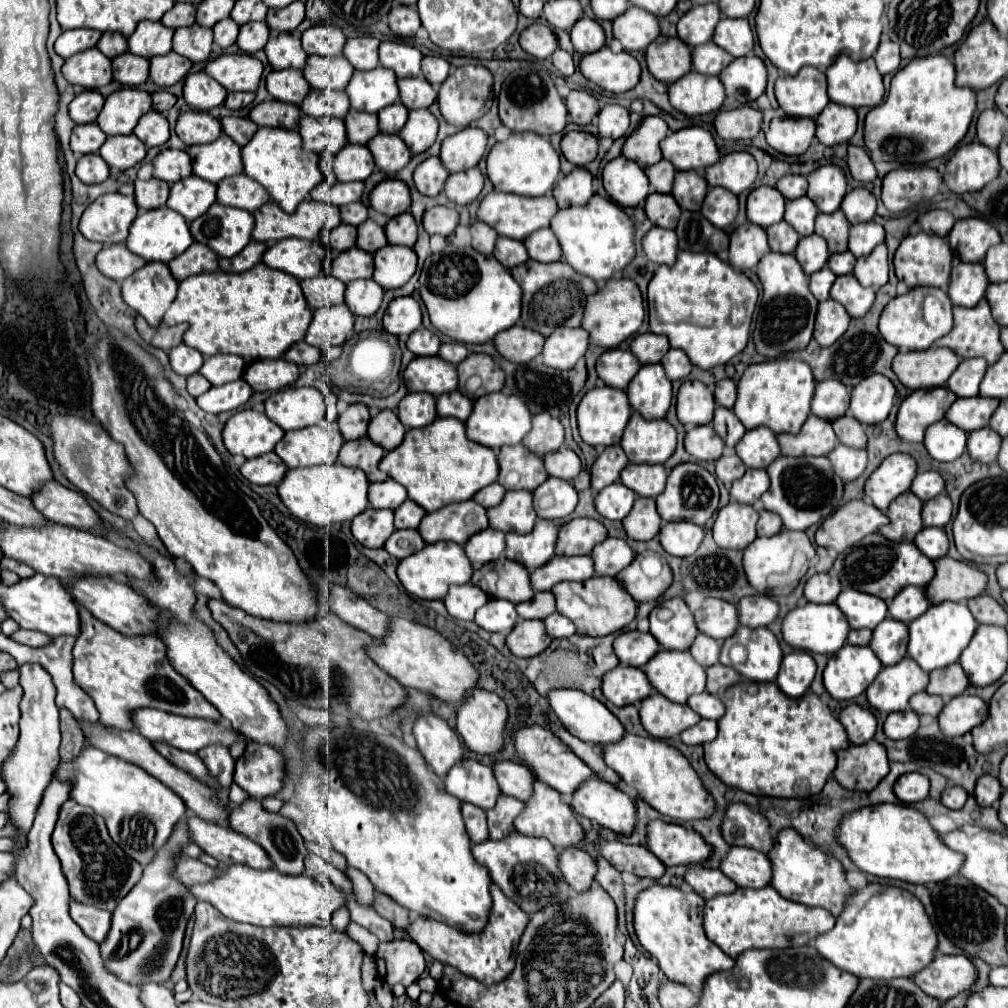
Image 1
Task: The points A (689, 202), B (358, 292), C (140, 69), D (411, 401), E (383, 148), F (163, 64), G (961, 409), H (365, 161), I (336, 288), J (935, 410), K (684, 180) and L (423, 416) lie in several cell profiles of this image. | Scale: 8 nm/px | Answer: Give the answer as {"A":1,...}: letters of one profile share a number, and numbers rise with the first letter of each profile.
{"A":1,"B":2,"C":3,"D":4,"E":5,"F":6,"G":7,"H":8,"I":9,"J":10,"K":1,"L":4}

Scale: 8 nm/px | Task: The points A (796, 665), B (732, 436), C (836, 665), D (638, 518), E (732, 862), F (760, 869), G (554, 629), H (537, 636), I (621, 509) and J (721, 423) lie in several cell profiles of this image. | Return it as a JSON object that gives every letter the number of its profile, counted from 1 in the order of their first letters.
{"A":1,"B":2,"C":3,"D":4,"E":5,"F":5,"G":6,"H":7,"I":8,"J":2}

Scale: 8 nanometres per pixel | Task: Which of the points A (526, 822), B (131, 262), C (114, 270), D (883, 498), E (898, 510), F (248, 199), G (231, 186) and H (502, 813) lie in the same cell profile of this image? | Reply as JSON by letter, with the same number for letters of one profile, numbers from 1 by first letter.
{"A":1,"B":2,"C":2,"D":3,"E":4,"F":5,"G":5,"H":6}

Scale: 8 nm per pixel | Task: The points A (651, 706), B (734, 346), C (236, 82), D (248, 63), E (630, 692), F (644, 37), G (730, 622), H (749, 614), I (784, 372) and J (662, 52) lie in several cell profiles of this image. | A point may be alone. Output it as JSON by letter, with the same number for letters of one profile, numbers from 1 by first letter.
{"A":1,"B":2,"C":3,"D":3,"E":4,"F":5,"G":6,"H":7,"I":8,"J":9}

